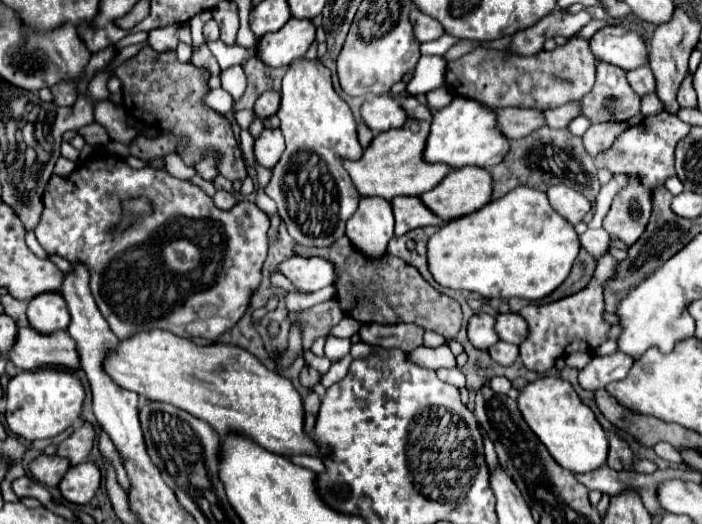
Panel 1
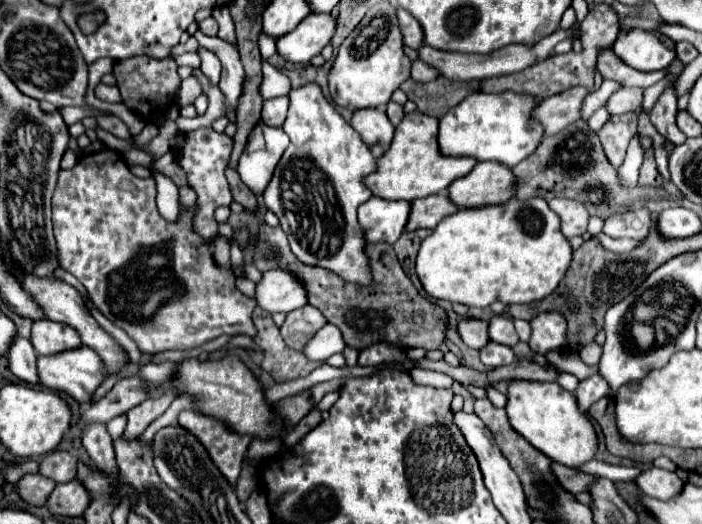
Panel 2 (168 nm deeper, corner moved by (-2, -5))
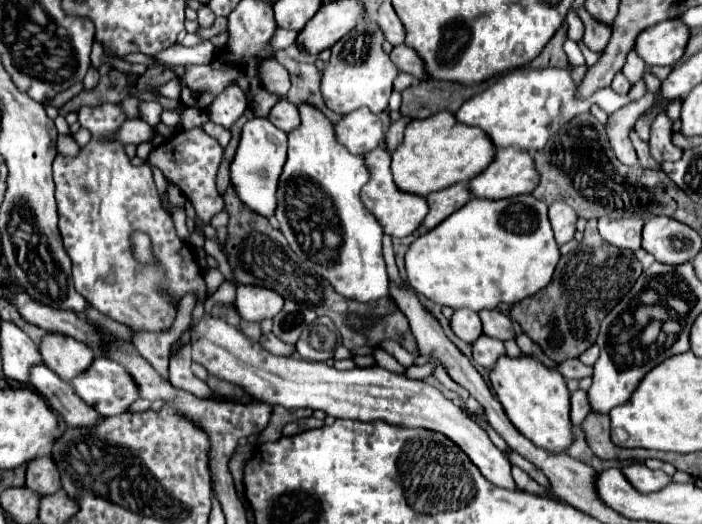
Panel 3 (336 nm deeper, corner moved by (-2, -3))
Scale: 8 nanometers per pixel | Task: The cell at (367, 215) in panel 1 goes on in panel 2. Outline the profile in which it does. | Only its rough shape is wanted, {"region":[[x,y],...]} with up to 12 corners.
{"region":[[372,196],[358,208],[368,242],[394,244],[410,202]]}

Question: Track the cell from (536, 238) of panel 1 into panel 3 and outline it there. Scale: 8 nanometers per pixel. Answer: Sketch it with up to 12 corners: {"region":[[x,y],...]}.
{"region":[[530,194],[470,198],[406,252],[410,286],[494,309],[552,280]]}

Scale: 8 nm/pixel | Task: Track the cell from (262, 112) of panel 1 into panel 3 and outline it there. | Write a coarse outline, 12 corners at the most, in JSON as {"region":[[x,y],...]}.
{"region":[[286,98],[270,110],[268,120],[290,132],[300,124],[298,108]]}

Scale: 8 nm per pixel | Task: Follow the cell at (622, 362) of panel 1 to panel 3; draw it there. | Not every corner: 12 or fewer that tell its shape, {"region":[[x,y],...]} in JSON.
{"region":[[586,390],[572,394],[570,418],[574,426],[590,414]]}

